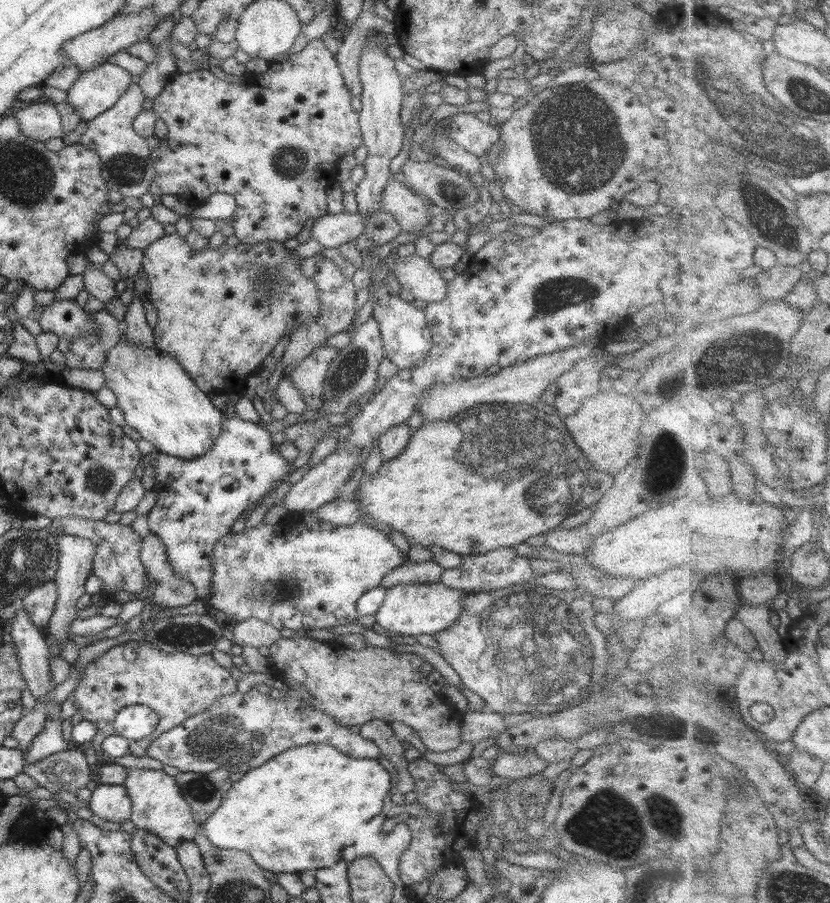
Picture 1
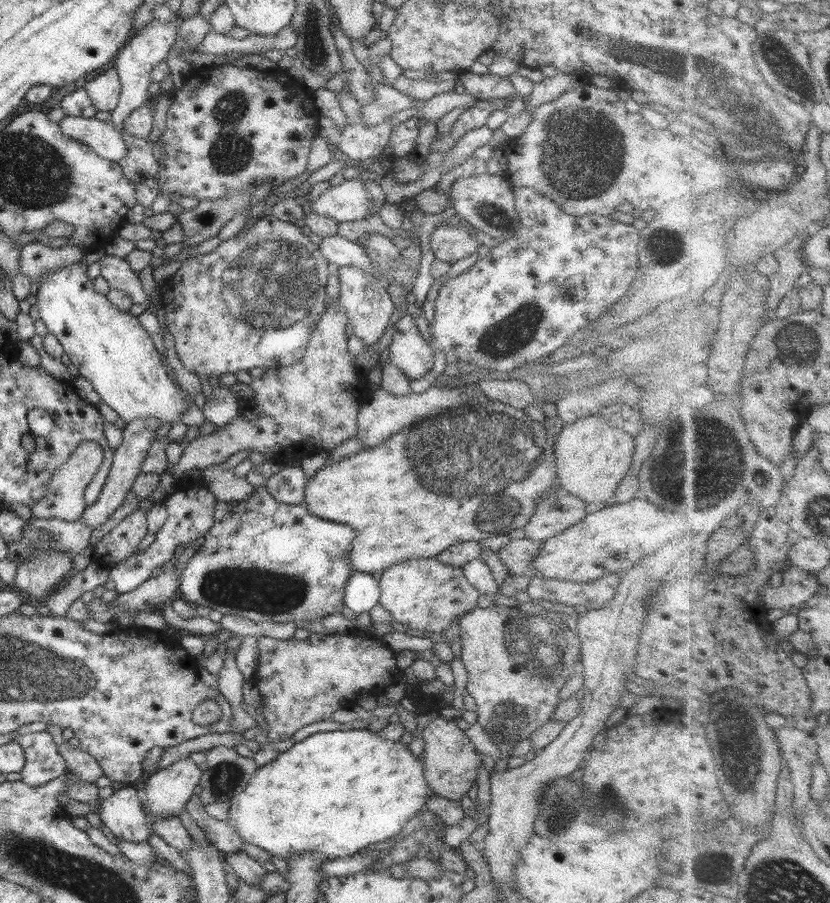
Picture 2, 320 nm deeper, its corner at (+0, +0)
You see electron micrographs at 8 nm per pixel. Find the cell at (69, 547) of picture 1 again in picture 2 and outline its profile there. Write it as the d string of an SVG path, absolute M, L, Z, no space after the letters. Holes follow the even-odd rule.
M146 417L143 419L136 419L127 423L127 426L123 428L123 440L122 443L115 448L114 460L109 470L106 482L102 487L100 496L96 503L91 504L85 508L80 520L87 526L87 528L94 529L104 524L106 520L118 510L126 494L131 492L132 484L136 480L136 476L141 473L142 463L148 455L149 448L156 436L156 430L160 428L161 420L154 417Z

